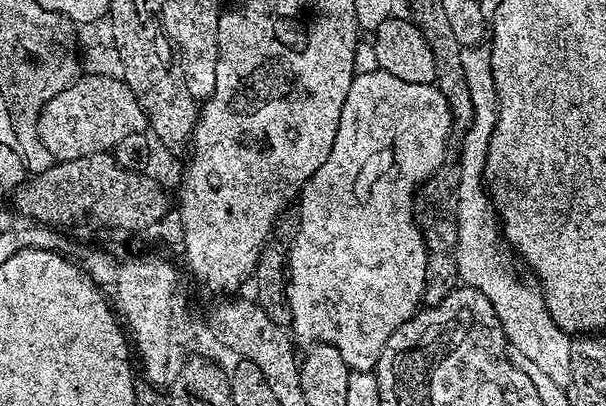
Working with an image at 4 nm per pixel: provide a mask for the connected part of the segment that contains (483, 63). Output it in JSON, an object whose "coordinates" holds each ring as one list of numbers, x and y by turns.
{"coordinates":[[483,45,466,47,462,50,461,61,467,93,471,95,473,114,468,120,469,128,461,139,461,168,457,171,457,187,455,183,457,279,466,287,479,289,479,293,487,297,491,309,495,309,495,317,499,317,499,325,503,325,506,344,519,349,545,376,551,377,555,384,564,388,569,384,571,369,570,336,555,325,545,304,545,296,540,290,536,286,528,287,513,272,513,267,505,256,507,247,485,181,487,145,497,120,497,94,493,75,481,75,481,71,491,71,490,53]]}

